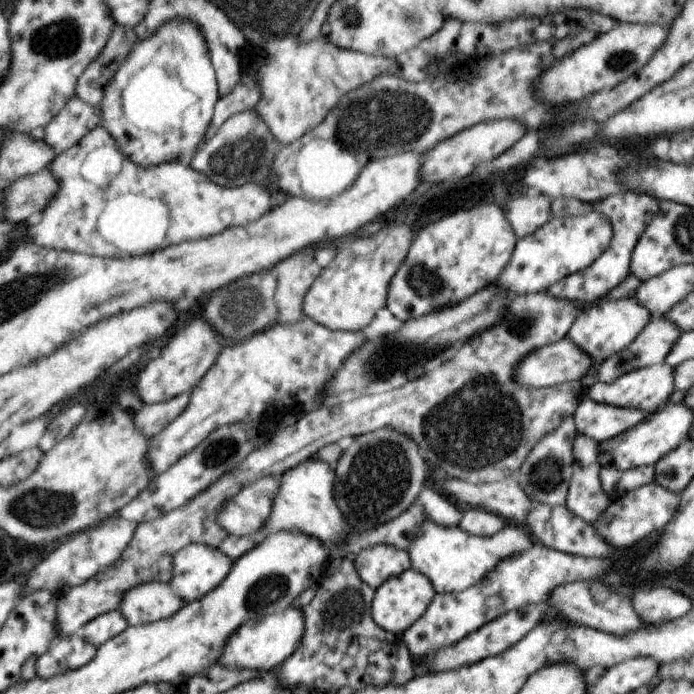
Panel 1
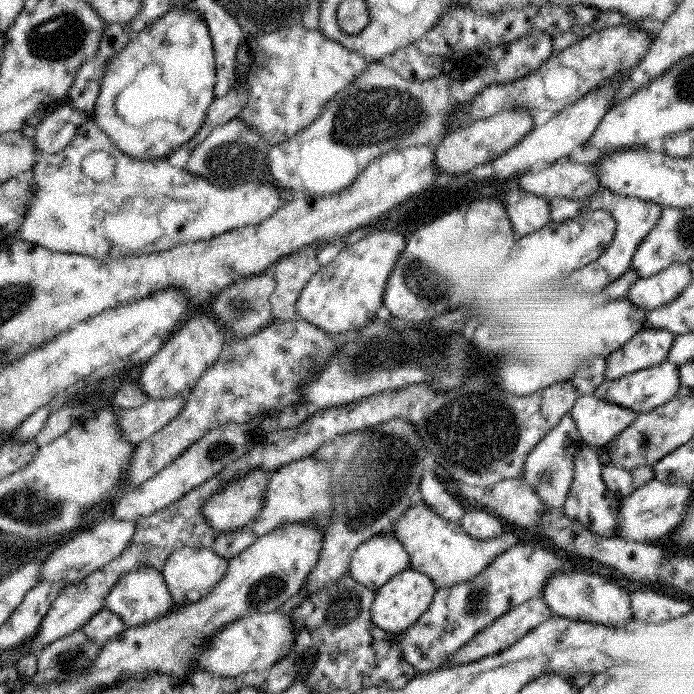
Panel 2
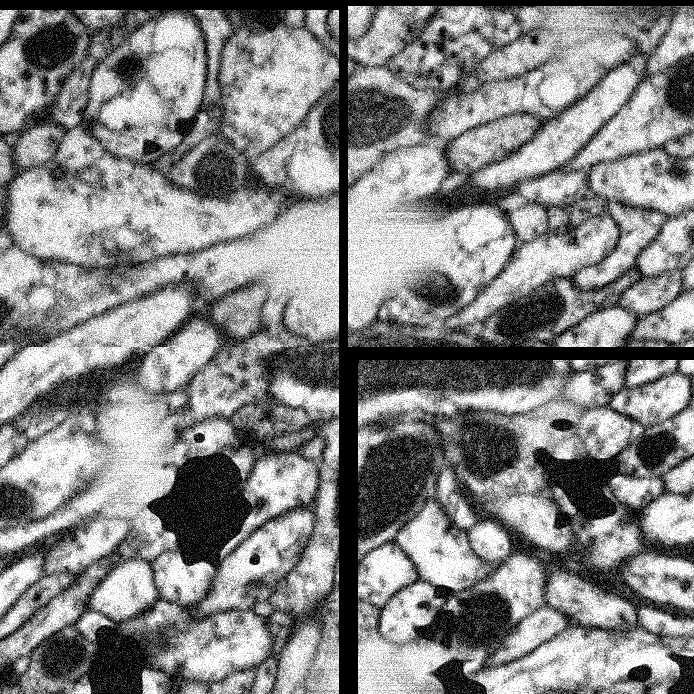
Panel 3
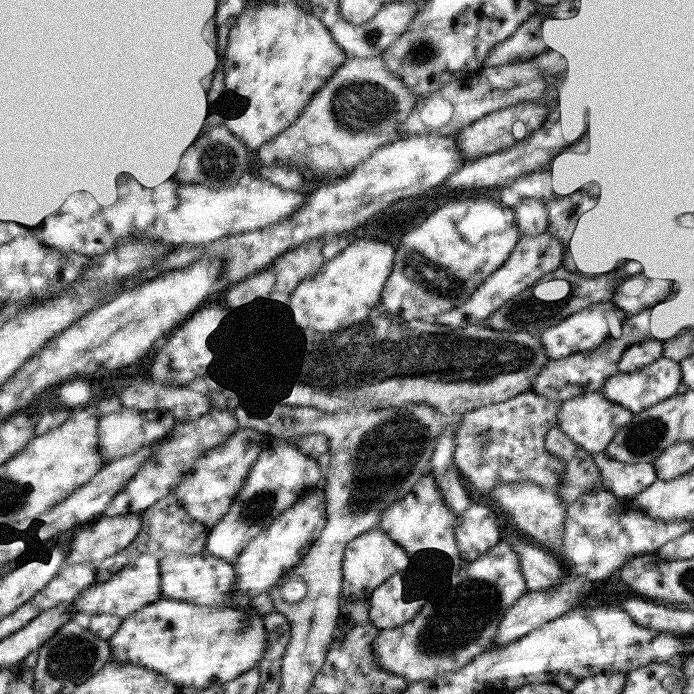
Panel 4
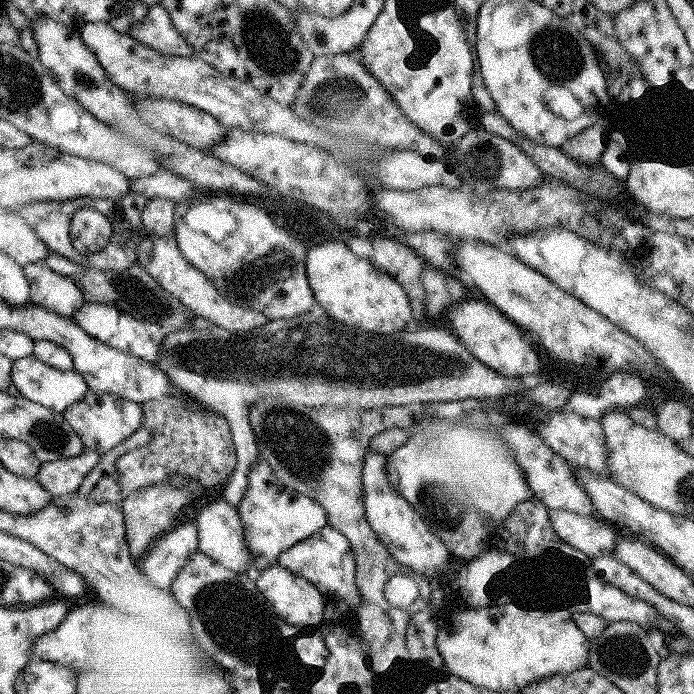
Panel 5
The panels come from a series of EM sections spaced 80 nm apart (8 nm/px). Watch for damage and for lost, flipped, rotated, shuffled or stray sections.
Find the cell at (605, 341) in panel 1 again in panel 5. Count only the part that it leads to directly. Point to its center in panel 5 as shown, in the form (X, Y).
(141, 340)

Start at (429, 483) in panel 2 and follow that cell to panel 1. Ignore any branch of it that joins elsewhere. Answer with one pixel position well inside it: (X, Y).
(438, 509)

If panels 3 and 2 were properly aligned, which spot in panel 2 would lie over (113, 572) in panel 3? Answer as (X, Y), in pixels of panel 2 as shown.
(122, 572)

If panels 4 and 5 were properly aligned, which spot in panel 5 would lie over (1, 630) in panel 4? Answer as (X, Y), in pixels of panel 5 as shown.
(692, 630)

